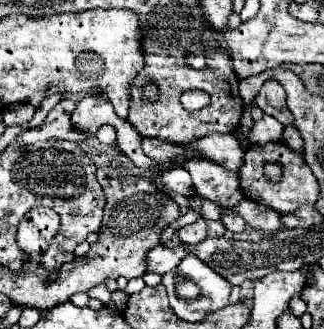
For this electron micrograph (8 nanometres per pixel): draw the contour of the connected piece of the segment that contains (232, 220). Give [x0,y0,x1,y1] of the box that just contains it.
[223,214,249,234]

